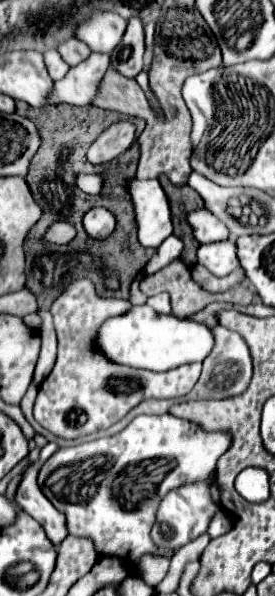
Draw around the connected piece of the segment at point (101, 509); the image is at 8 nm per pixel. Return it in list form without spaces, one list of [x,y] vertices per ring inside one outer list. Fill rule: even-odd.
[[[139,415],[115,437],[61,447],[39,471],[45,497],[67,515],[71,535],[93,537],[101,555],[139,563],[143,555],[171,559],[173,549],[157,547],[149,537],[161,499],[185,485],[211,479],[219,457],[231,447],[231,433],[207,433],[187,419],[165,415]]]

